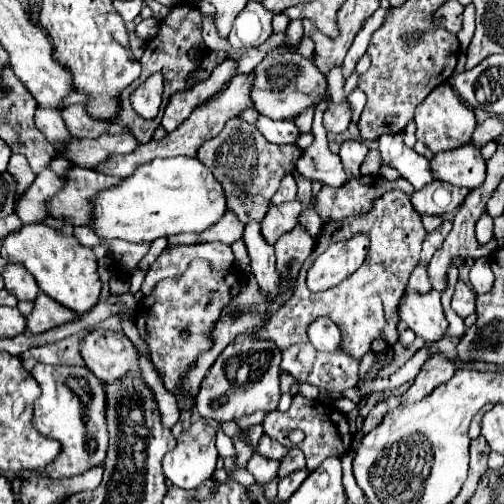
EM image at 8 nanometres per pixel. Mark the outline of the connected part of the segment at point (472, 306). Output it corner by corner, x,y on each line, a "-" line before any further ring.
458,281
456,283
454,295
452,295
452,309
462,319
466,319
468,315
472,315
476,311
476,293
464,281

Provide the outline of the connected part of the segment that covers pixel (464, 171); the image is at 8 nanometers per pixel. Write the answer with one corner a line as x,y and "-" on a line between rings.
464,145
458,147
456,151
444,151
440,155
434,155
432,171
436,171
436,179
466,187
466,189
476,189
484,183
486,177
486,161
480,153
482,147
478,145

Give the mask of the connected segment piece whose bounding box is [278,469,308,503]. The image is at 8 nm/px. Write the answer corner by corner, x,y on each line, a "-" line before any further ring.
308,469
304,471
296,471
284,479
278,481
278,499
280,503
286,503
286,499
292,497
292,493
302,485
302,481
308,477

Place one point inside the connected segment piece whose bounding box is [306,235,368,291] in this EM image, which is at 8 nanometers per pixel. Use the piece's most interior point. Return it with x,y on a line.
339,260

